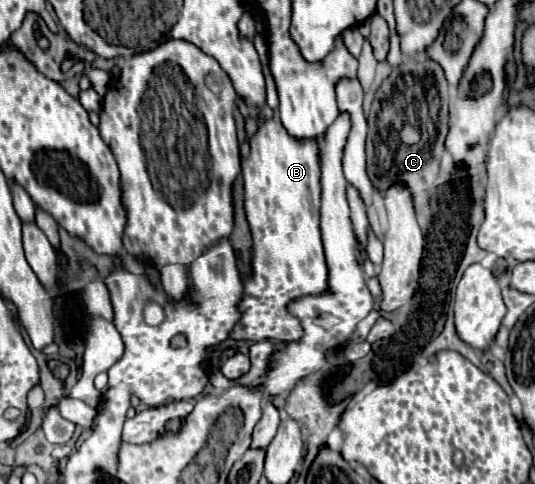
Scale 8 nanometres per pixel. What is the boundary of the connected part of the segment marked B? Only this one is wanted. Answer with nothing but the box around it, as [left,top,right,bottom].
[229,118,329,342]

